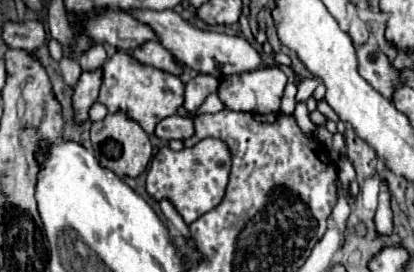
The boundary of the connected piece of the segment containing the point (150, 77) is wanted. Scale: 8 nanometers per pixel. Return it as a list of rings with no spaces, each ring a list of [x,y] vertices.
[[[116,51],[116,55],[112,55],[102,65],[102,71],[104,77],[98,103],[106,105],[110,113],[116,113],[118,109],[126,111],[128,117],[136,119],[148,135],[154,135],[156,123],[160,123],[160,119],[172,117],[184,105],[184,83],[180,77],[142,65],[132,59],[126,51]]]

